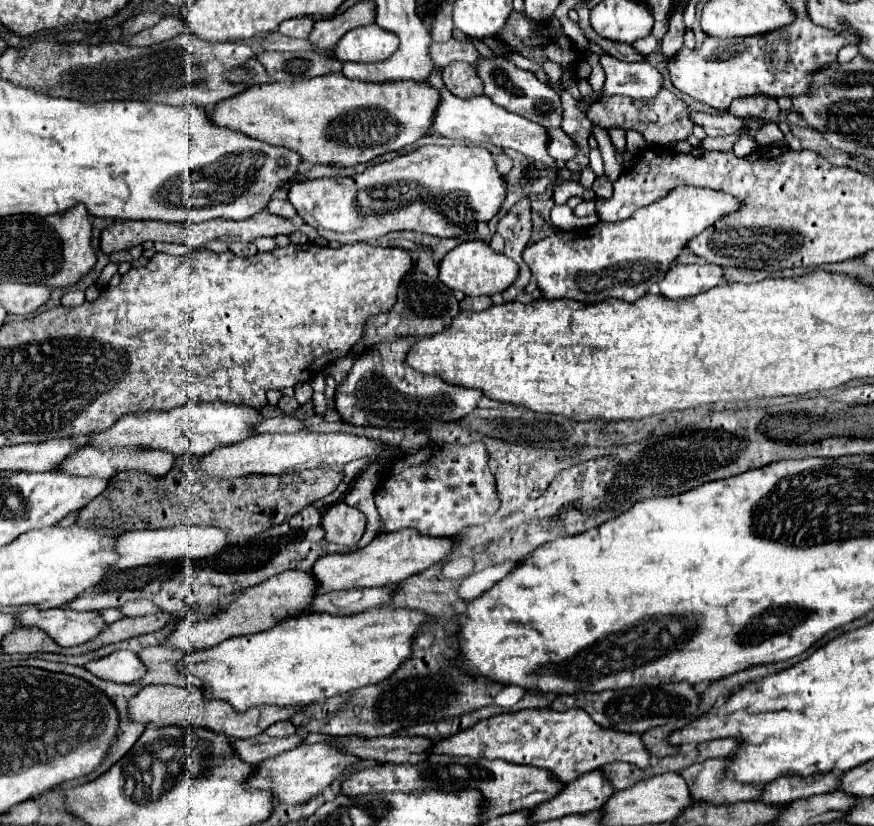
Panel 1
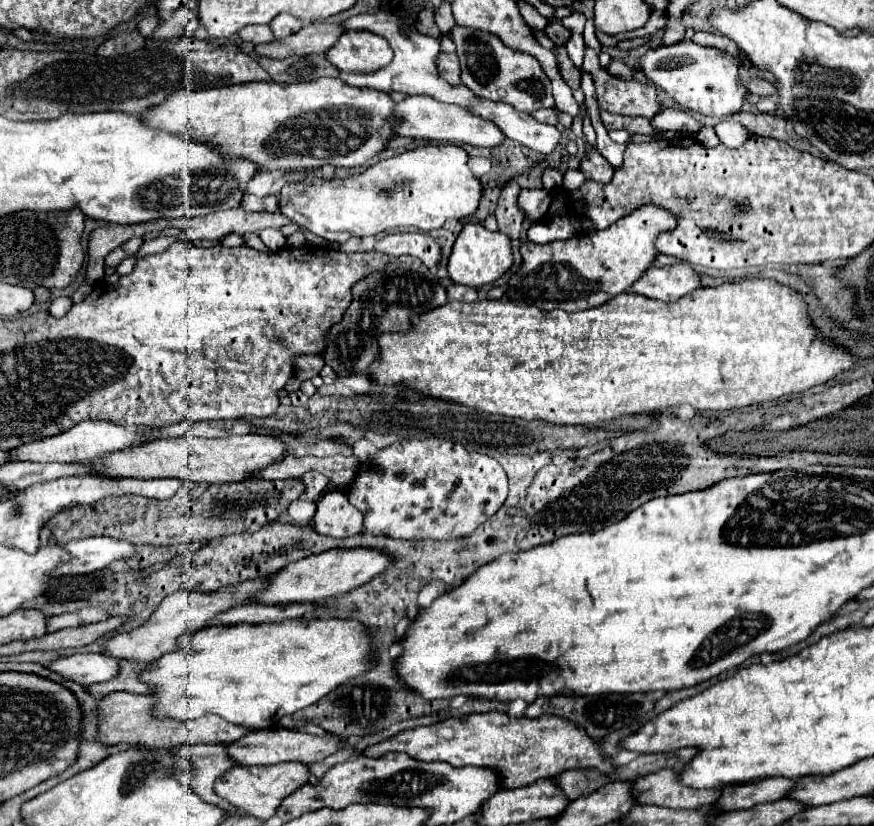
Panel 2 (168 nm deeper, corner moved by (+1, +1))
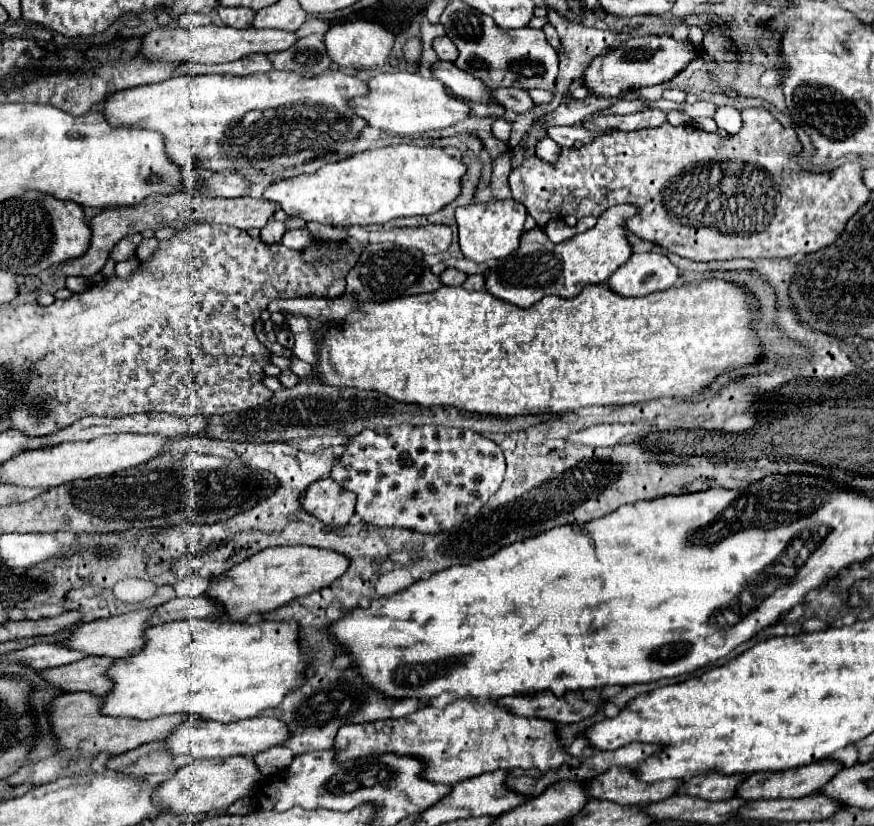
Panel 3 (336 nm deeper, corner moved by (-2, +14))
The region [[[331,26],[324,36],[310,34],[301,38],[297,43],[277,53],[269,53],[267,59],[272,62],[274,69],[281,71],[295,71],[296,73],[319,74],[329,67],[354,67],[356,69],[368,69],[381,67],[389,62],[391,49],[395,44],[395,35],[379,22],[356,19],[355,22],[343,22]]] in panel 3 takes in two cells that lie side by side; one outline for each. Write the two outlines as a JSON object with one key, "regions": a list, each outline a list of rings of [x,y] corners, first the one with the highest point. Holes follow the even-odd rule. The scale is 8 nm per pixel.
{"regions":[[[[356,19],[355,22],[343,22],[331,26],[324,34],[324,44],[327,54],[331,57],[333,65],[339,67],[354,67],[356,69],[368,69],[381,67],[385,68],[385,64],[389,62],[391,49],[395,44],[395,35],[379,22],[371,22],[371,20]]],[[[316,34],[301,38],[288,50],[269,53],[267,59],[272,62],[276,70],[296,73],[319,74],[334,66],[327,54],[323,37]]]]}

